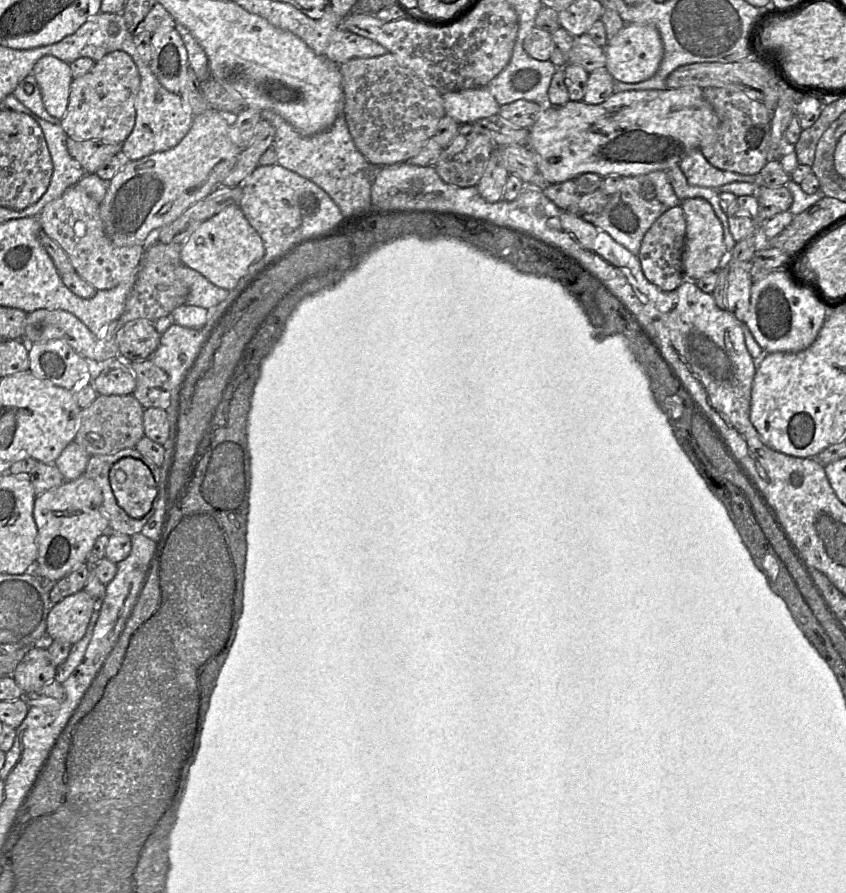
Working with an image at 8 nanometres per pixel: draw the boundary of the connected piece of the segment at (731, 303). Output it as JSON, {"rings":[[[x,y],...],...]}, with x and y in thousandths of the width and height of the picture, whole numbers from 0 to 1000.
{"rings":[[[862,299],[859,347],[878,362],[883,362],[889,317],[889,299]]]}

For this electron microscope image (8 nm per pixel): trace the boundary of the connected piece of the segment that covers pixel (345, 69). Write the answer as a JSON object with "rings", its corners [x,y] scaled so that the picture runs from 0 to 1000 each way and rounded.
{"rings":[[[463,59],[446,64],[423,64],[401,72],[404,84],[407,120],[404,131],[422,168],[442,186],[474,183],[491,175],[514,151],[520,134],[527,129],[524,106],[475,73]]]}

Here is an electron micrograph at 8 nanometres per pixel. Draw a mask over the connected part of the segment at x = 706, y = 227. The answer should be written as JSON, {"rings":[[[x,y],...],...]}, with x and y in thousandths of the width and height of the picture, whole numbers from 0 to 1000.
{"rings":[[[801,185],[787,191],[793,207],[803,222],[804,231],[811,244],[810,275],[806,284],[806,298],[811,314],[824,315],[833,308],[850,302],[861,288],[856,273],[855,253],[842,230],[831,222],[811,223],[811,212],[816,206]]]}

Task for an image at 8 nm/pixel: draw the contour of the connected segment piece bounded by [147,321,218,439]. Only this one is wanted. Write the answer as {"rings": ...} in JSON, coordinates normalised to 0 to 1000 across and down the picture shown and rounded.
{"rings":[[[206,359],[191,373],[187,389],[174,400],[183,409],[195,414],[201,424],[203,447],[202,454],[196,457],[196,460],[203,474],[202,492],[206,492],[210,468],[210,440],[213,446],[213,437],[219,422],[257,362],[248,367],[228,368]]]}

